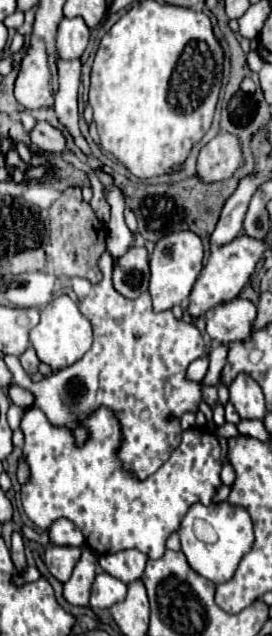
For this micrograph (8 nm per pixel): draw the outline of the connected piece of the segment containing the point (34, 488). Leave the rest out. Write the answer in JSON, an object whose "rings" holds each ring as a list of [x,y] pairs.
{"rings":[[[30,407],[22,417],[22,433],[24,433],[24,449],[22,457],[30,469],[30,481],[22,485],[22,507],[30,521],[42,529],[48,529],[54,519],[66,517],[76,527],[80,527],[86,545],[100,555],[118,553],[122,549],[138,549],[146,553],[150,559],[160,559],[166,551],[166,539],[170,533],[178,531],[184,513],[194,503],[212,503],[220,481],[222,461],[220,461],[220,441],[206,427],[192,427],[182,431],[182,441],[170,455],[170,459],[148,479],[136,479],[130,471],[122,469],[122,461],[118,459],[118,451],[122,447],[122,427],[118,415],[108,407],[96,407],[78,423],[88,431],[88,439],[82,447],[76,445],[74,433],[66,427],[56,427],[48,421],[48,417]]]}

